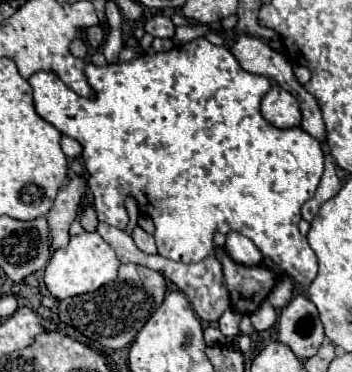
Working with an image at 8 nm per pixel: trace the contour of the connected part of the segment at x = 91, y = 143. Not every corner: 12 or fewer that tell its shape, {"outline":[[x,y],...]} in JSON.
{"outline":[[196,38],[34,72],[100,222],[134,196],[158,254],[248,236],[308,286],[324,152],[270,80]]}

